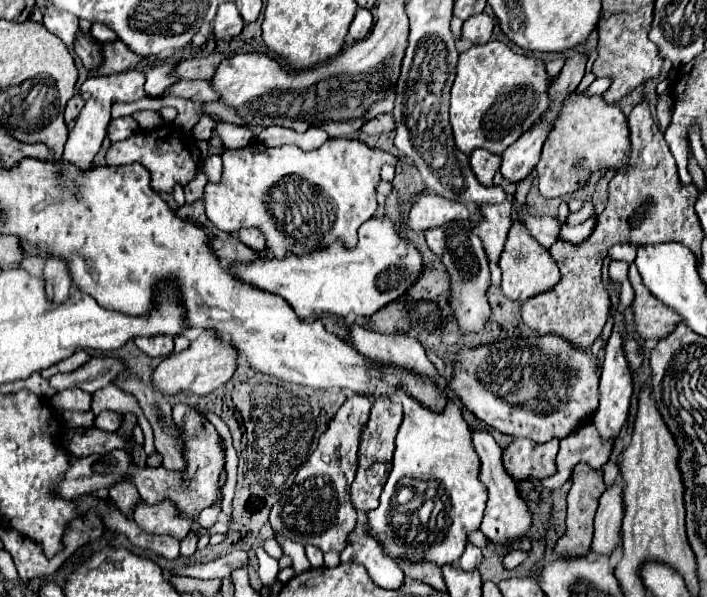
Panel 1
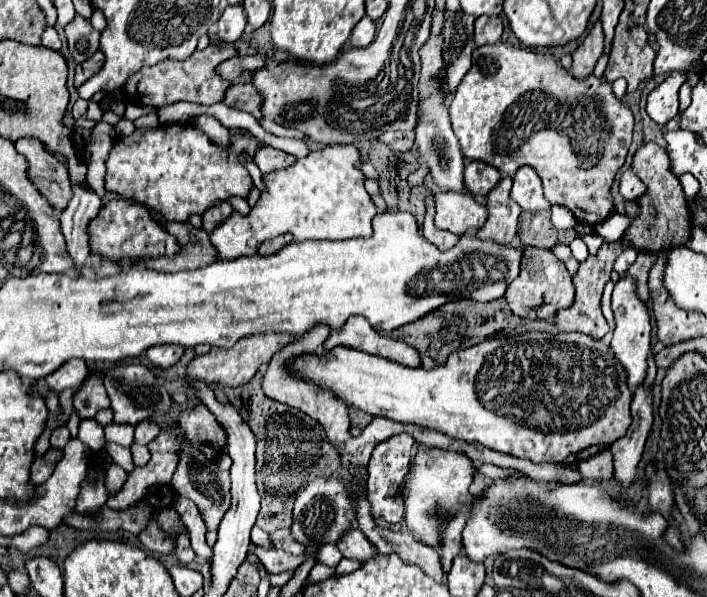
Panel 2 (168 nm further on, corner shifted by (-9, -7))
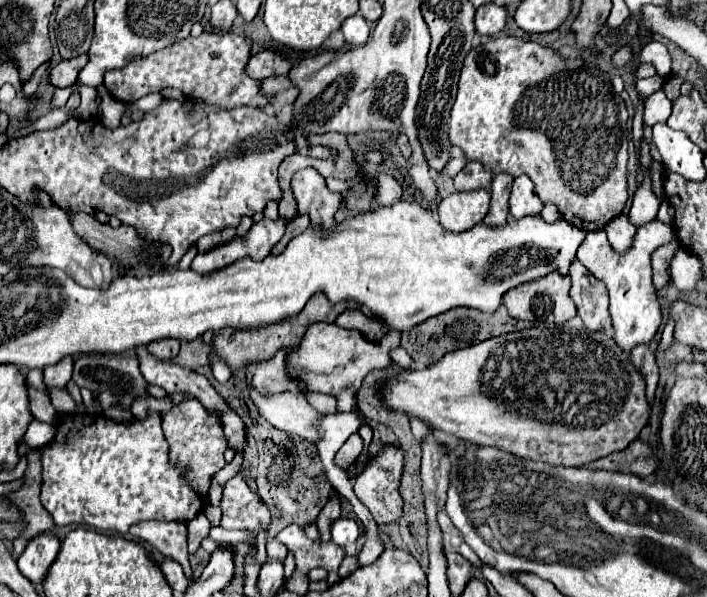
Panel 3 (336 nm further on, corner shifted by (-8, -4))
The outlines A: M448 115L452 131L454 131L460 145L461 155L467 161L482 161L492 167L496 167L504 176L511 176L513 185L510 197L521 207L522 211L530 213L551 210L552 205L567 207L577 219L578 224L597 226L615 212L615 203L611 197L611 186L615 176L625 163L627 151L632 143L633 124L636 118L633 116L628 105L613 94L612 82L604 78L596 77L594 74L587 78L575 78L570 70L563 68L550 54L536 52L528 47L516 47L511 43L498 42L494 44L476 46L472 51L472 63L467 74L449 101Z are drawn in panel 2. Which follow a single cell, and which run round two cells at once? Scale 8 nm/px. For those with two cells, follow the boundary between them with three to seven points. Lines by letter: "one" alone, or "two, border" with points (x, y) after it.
A: two, border (512, 178), (523, 165), (530, 166), (540, 178), (543, 196), (552, 204)

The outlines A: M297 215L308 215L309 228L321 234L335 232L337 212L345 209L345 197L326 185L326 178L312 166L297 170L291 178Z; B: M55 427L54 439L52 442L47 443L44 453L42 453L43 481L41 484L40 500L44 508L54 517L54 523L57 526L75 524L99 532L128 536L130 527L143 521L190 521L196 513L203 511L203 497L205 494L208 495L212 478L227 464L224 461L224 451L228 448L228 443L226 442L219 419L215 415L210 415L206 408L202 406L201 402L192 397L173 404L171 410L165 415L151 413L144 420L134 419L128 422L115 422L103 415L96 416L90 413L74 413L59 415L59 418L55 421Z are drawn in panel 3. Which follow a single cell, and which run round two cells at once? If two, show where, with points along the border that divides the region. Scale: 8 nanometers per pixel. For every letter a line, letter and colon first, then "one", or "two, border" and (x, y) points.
A: one
B: two, border (161, 415), (160, 427), (168, 443), (168, 461), (182, 470), (184, 479), (202, 497)

